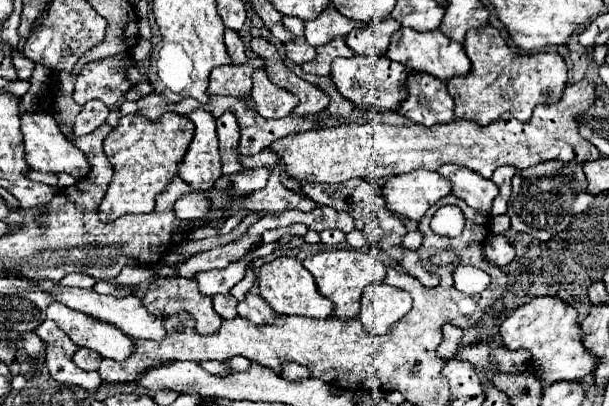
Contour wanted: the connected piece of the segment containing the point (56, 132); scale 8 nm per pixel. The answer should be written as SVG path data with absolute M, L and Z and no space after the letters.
M37 64L35 66L35 72L31 76L31 88L29 92L23 96L23 110L21 110L21 132L23 132L23 138L25 138L25 158L27 158L27 164L33 168L33 170L39 170L39 172L53 172L53 174L59 174L59 172L67 172L71 174L75 180L81 180L89 174L91 170L91 164L87 160L87 156L67 138L63 136L63 132L59 130L59 126L55 124L55 120L49 116L49 114L35 114L35 98L39 94L43 94L43 86L47 86L47 78L49 78L51 70L47 70L43 64Z

